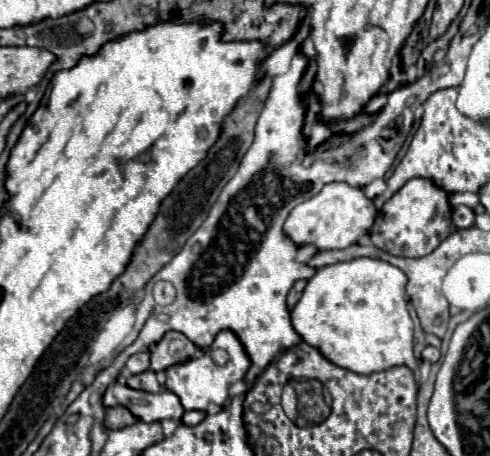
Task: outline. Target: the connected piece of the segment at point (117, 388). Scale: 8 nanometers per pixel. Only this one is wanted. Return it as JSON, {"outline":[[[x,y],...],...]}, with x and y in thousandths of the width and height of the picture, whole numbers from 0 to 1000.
{"outline":[[[233,842],[212,864],[212,890],[237,886],[269,899],[269,908],[278,908],[278,917],[286,917],[290,925],[327,925],[335,917],[367,921],[376,908],[359,864],[339,851],[318,864],[306,864],[290,855],[269,855],[249,842]]]}

